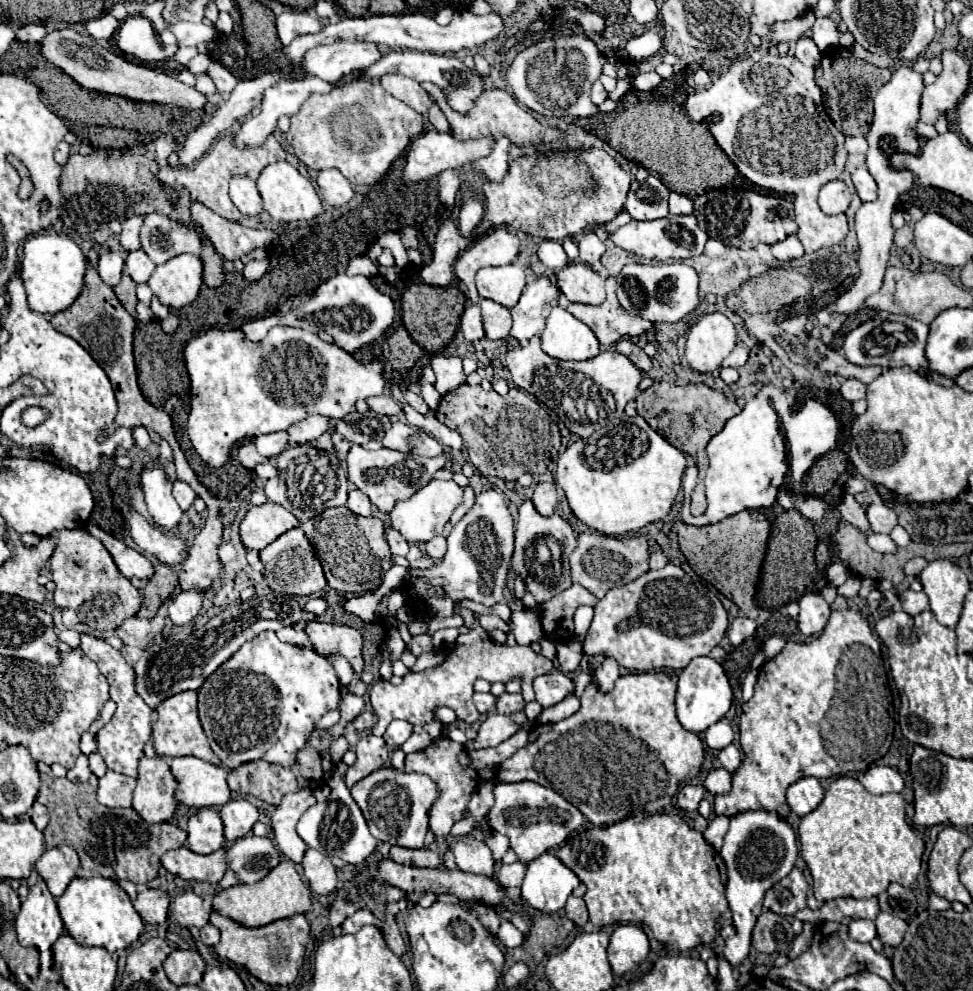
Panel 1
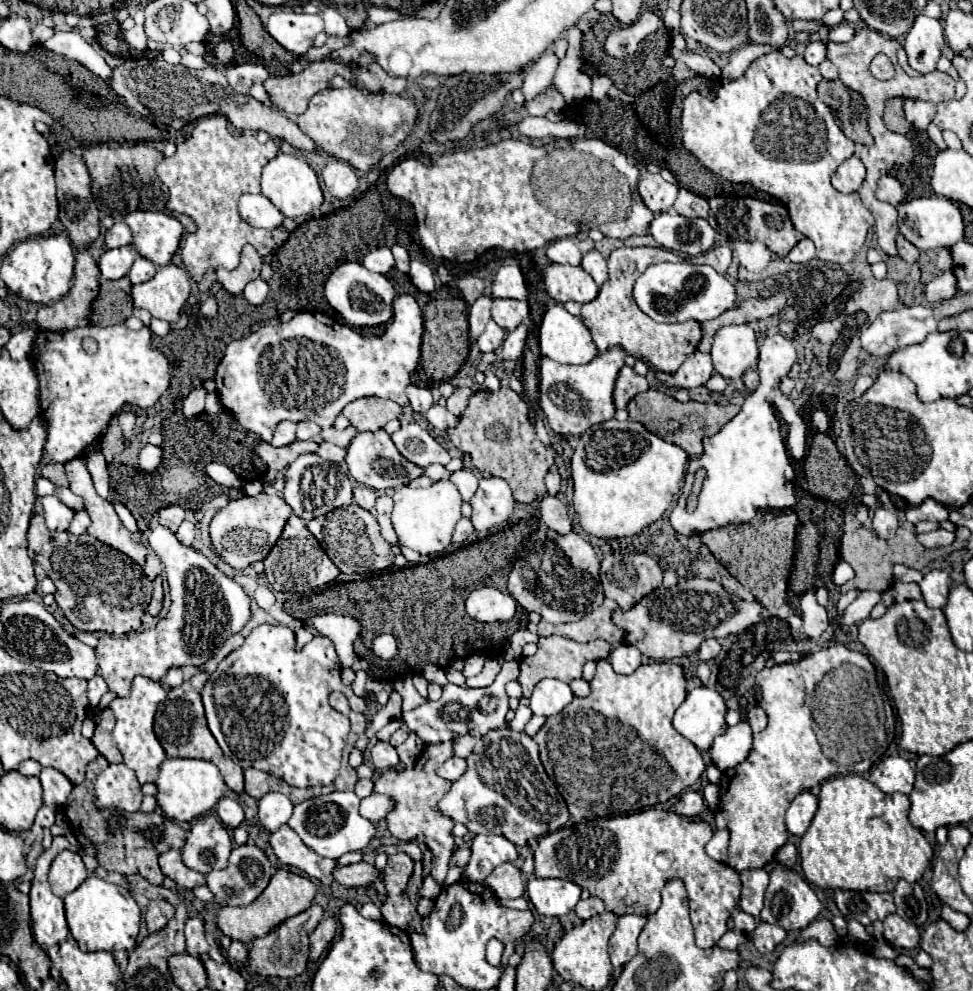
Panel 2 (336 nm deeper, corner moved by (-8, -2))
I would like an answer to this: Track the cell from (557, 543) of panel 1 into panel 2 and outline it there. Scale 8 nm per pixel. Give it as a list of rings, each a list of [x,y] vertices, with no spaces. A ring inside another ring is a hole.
[[[548,527],[540,529],[528,539],[508,575],[508,593],[530,613],[536,611],[544,621],[560,625],[578,621],[598,609],[604,601],[600,583],[600,561],[588,541],[578,533],[556,535]]]

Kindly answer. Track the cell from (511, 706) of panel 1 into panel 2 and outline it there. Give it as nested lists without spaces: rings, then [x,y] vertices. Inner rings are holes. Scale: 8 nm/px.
[[[504,661],[502,671],[498,673],[498,677],[494,679],[492,685],[482,687],[482,689],[468,689],[468,687],[458,687],[454,683],[446,683],[442,687],[442,697],[438,701],[426,701],[420,707],[408,711],[401,716],[402,721],[406,723],[406,727],[416,733],[416,741],[418,747],[426,747],[426,745],[434,745],[434,743],[442,743],[450,737],[456,735],[474,735],[474,737],[482,737],[492,729],[500,729],[506,727],[506,711],[508,711],[508,695],[504,691],[504,685],[510,679],[518,679],[518,663],[516,661]]]

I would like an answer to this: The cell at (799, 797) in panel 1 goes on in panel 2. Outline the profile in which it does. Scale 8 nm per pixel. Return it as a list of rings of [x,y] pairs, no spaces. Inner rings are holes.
[[[810,791],[800,793],[786,811],[786,827],[792,835],[802,837],[810,827],[810,821],[818,809],[818,799]]]

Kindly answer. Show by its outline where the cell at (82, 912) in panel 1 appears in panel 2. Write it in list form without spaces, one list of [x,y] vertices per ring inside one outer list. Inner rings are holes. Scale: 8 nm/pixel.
[[[90,875],[63,902],[68,929],[82,951],[118,951],[136,945],[142,913],[128,889]]]

